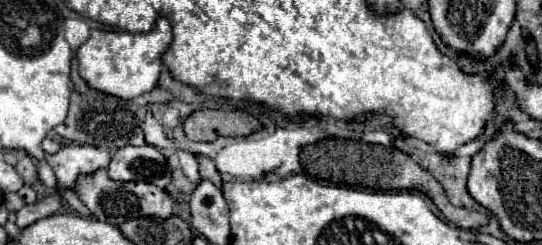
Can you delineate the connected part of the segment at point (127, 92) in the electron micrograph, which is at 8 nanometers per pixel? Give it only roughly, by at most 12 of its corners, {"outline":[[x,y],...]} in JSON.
{"outline":[[92,31],[78,71],[92,89],[134,99],[156,87],[172,31]]}

